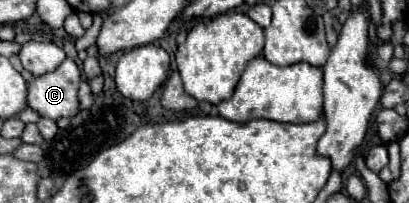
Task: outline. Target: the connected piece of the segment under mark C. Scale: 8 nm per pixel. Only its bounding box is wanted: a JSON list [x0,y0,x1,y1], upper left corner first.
[27,58,81,120]

